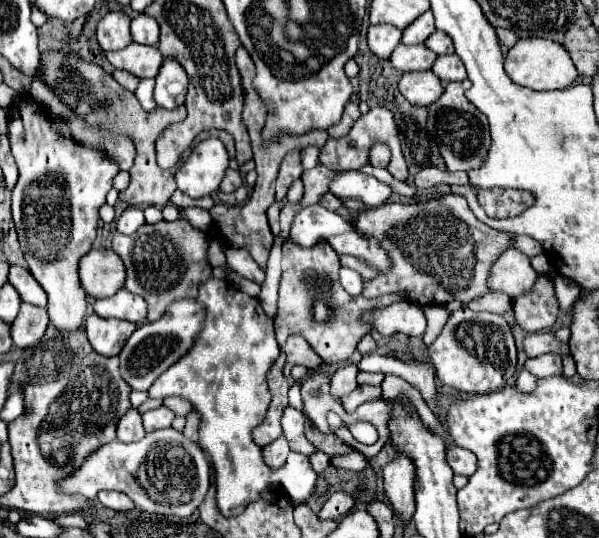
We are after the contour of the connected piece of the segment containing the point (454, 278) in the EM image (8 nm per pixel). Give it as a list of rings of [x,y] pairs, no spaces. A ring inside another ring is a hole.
[[[444,195],[440,199],[432,199],[426,203],[412,203],[412,205],[384,203],[376,209],[366,209],[364,213],[360,213],[354,225],[358,231],[370,233],[372,237],[376,237],[394,261],[394,267],[386,275],[364,281],[362,297],[370,299],[386,295],[386,293],[408,293],[410,299],[418,301],[420,305],[446,305],[450,301],[470,303],[472,299],[488,293],[488,287],[486,287],[488,271],[492,263],[496,261],[496,257],[512,245],[510,233],[486,227],[470,211],[466,199],[460,195]]]

